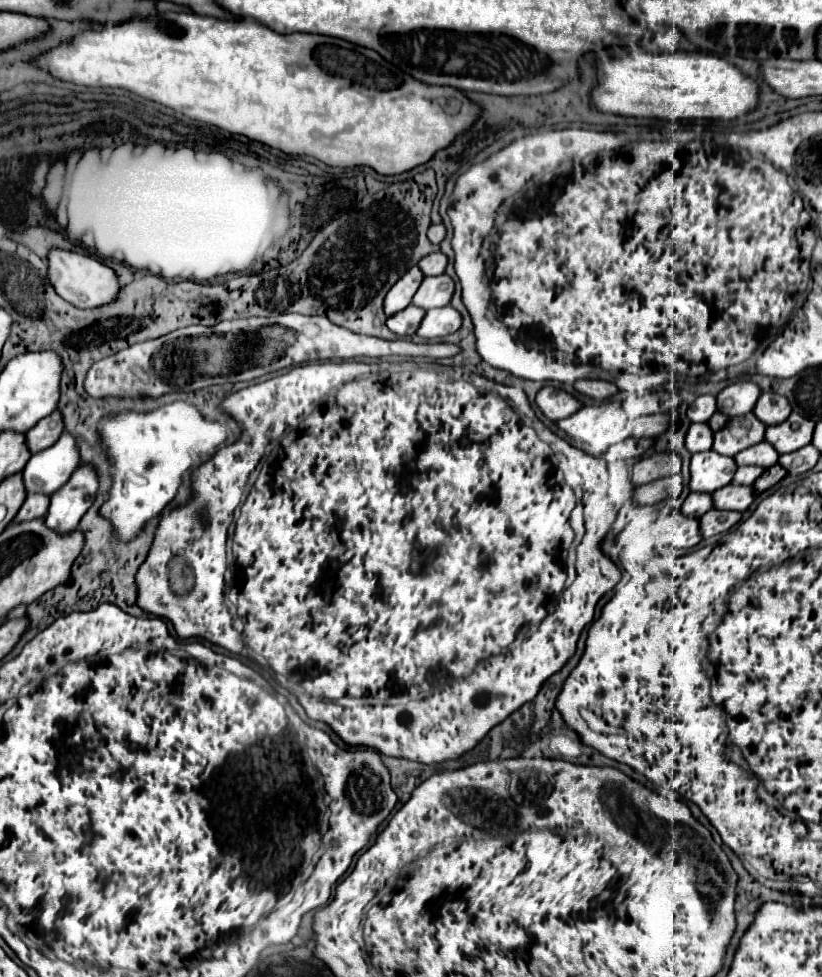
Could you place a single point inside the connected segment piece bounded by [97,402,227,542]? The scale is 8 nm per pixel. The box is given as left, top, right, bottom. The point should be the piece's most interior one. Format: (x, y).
(149, 451)

